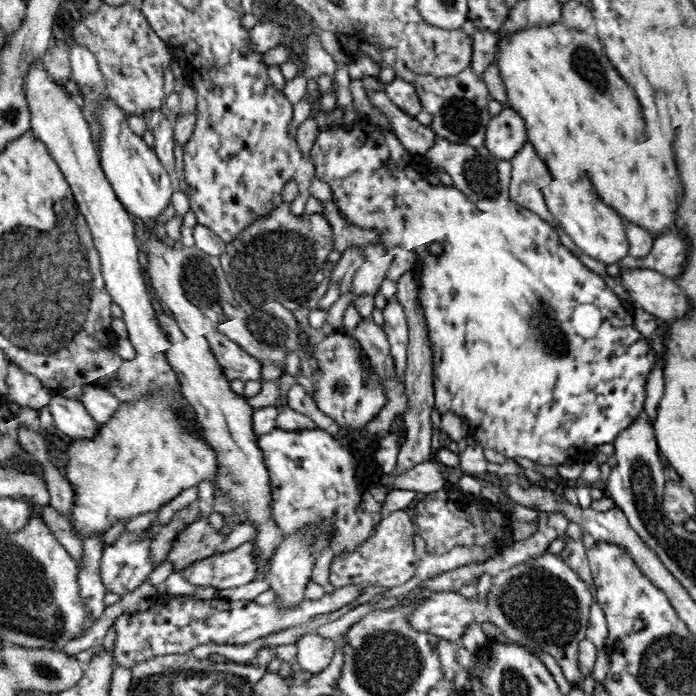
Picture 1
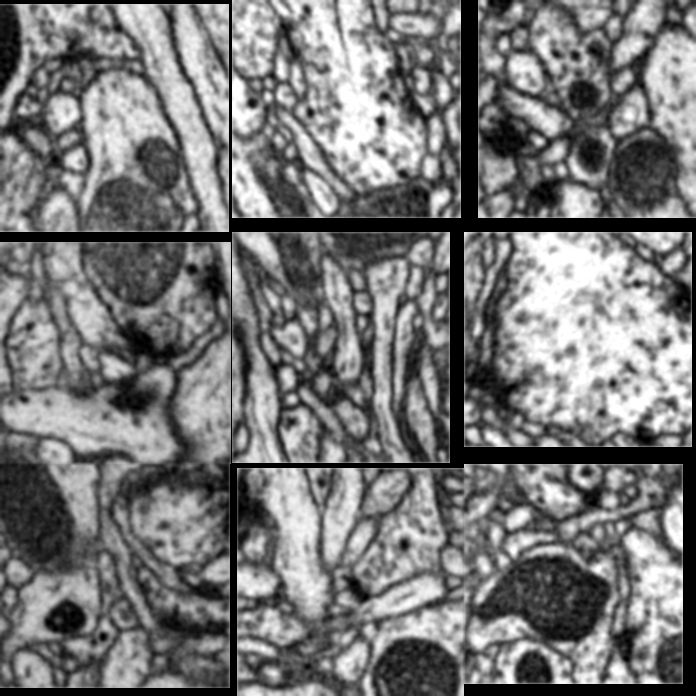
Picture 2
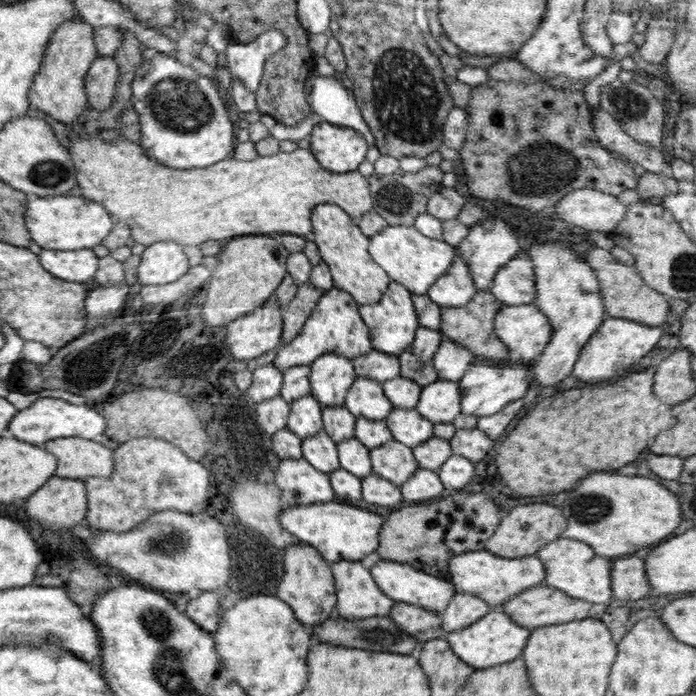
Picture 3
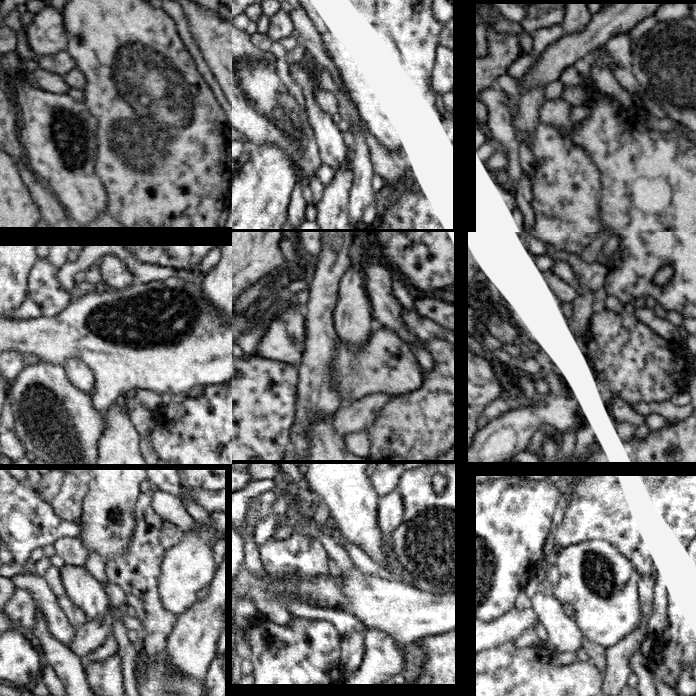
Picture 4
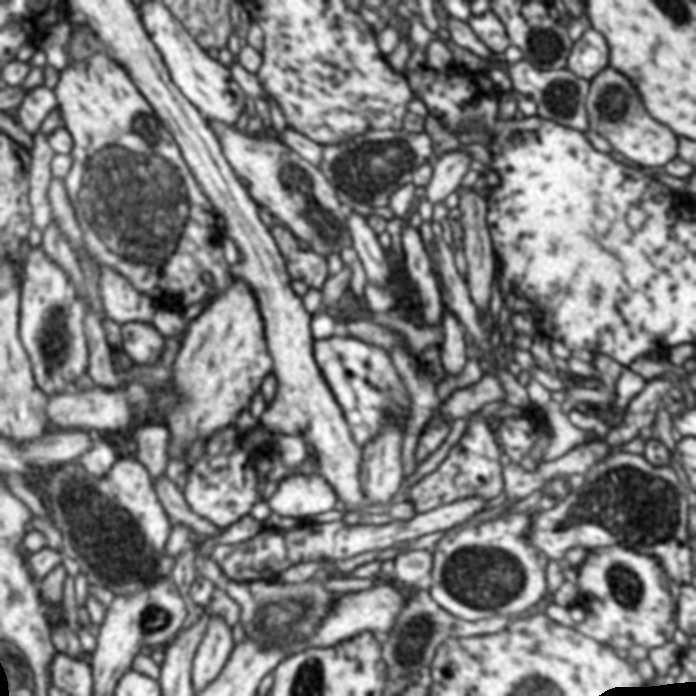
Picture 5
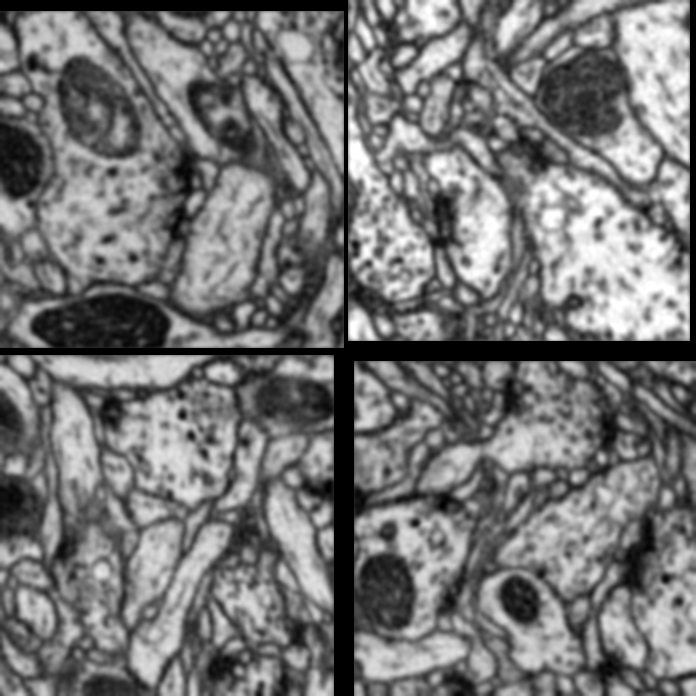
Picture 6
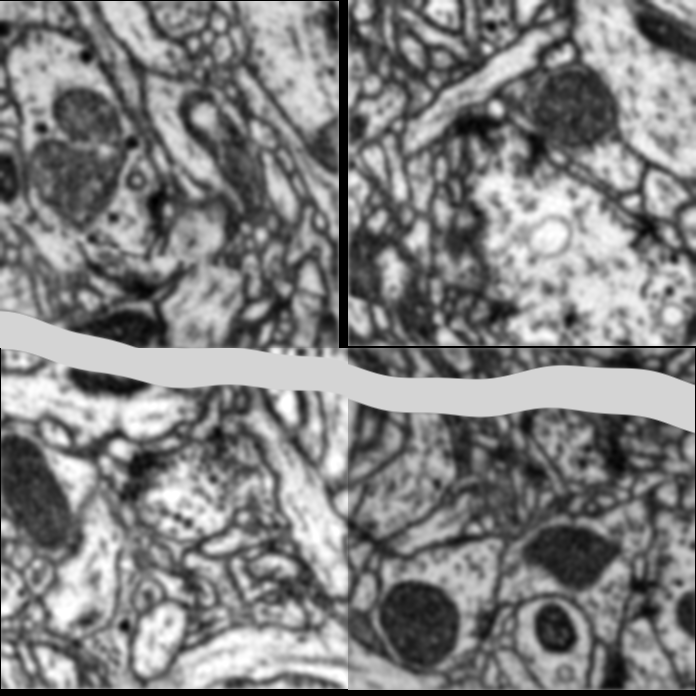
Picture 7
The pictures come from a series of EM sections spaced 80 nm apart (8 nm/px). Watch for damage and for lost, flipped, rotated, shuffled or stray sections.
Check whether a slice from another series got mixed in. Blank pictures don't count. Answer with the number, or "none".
3

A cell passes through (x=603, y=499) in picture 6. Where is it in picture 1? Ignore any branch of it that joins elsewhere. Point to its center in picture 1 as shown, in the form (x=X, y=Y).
(x=546, y=605)

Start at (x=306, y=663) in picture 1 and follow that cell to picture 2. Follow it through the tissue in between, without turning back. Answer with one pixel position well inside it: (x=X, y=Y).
(x=350, y=664)

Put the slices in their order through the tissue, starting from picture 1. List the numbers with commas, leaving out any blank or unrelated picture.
1, 5, 2, 7, 4, 6

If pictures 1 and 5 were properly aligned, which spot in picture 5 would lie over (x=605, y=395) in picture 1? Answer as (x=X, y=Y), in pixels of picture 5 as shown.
(x=669, y=292)

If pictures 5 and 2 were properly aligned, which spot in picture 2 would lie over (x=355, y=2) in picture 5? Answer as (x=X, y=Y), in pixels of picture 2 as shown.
(x=389, y=39)

